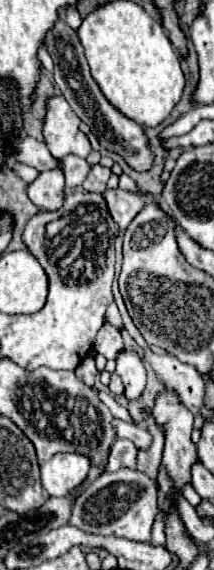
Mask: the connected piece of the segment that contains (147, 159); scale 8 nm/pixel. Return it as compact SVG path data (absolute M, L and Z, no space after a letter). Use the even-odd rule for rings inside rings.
M61 17L55 23L55 29L49 31L47 35L47 51L51 53L53 61L55 61L55 83L59 85L63 97L67 99L67 103L71 105L71 109L77 113L77 117L87 123L91 127L91 133L99 139L101 147L117 153L125 159L125 163L129 167L133 167L139 173L145 173L153 167L155 163L155 155L149 147L149 139L145 135L145 129L141 125L137 125L135 121L123 117L123 113L119 113L101 93L99 85L95 85L95 79L89 73L89 65L87 59L83 55L83 47L81 41L77 37L77 33L65 23L65 17Z

